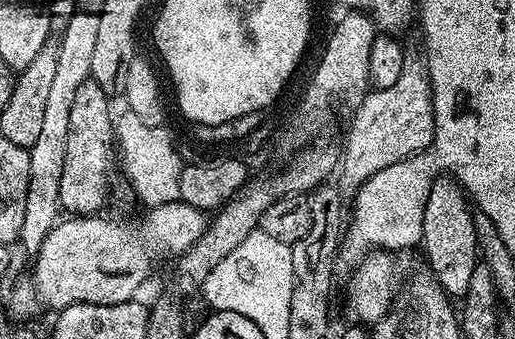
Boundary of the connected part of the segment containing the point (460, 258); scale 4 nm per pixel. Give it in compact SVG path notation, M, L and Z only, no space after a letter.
M434 178L429 186L429 195L425 199L423 217L419 220L420 246L425 247L425 259L433 270L430 271L432 278L436 279L442 291L450 297L464 297L479 262L473 214L470 200L456 179Z

